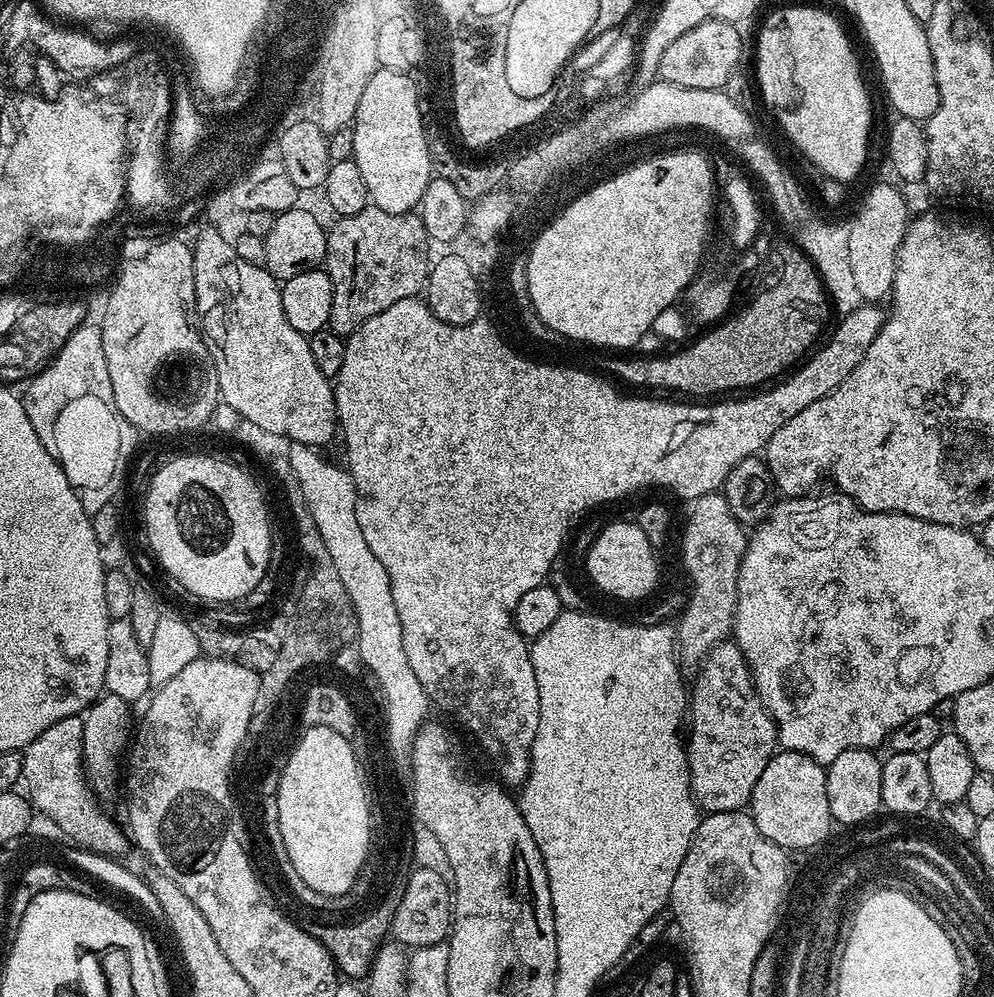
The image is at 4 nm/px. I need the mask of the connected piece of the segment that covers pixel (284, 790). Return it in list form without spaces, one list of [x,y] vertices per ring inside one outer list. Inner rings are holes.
[[[322,725],[305,727],[285,762],[276,790],[278,818],[282,842],[299,878],[326,898],[344,896],[356,884],[360,871],[365,870],[368,854],[364,840],[368,838],[369,811],[362,804],[364,777],[356,762],[355,750],[346,738]]]

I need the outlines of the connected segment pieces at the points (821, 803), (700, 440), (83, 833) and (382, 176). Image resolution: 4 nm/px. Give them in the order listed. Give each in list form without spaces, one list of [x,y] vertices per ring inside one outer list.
[[[777,751],[762,770],[762,778],[754,782],[750,815],[758,830],[782,849],[821,847],[834,829],[830,798],[826,798],[825,765],[801,752]]]
[[[415,296],[402,298],[402,302],[394,302],[394,306],[388,307],[387,310],[382,310],[382,314],[374,314],[374,318],[366,318],[366,322],[362,322],[362,326],[355,328],[351,336],[345,339],[346,359],[342,361],[342,370],[338,370],[338,374],[334,377],[334,391],[336,394],[338,432],[341,437],[344,435],[344,448],[348,451],[346,467],[348,475],[352,477],[352,481],[356,487],[358,526],[362,526],[362,534],[366,537],[366,546],[370,546],[374,558],[378,558],[378,562],[382,562],[382,566],[386,566],[386,574],[390,578],[390,588],[394,594],[394,606],[398,610],[398,622],[402,622],[402,646],[406,649],[406,658],[410,661],[410,670],[414,670],[414,675],[418,677],[418,682],[422,682],[422,690],[427,694],[429,701],[431,701],[435,707],[437,704],[444,712],[453,712],[453,714],[456,715],[457,722],[484,747],[485,754],[493,756],[492,764],[496,767],[497,774],[501,776],[499,779],[503,781],[505,785],[523,785],[524,780],[528,777],[528,771],[532,768],[532,743],[534,742],[534,734],[538,734],[538,714],[540,713],[540,707],[538,706],[538,678],[534,678],[534,666],[532,665],[529,641],[516,629],[516,607],[522,598],[522,594],[526,594],[526,590],[534,590],[537,586],[545,583],[545,581],[549,579],[549,573],[552,572],[556,564],[554,563],[556,555],[559,554],[560,547],[564,544],[564,535],[568,532],[568,523],[570,523],[579,512],[584,512],[587,508],[594,507],[595,504],[604,504],[607,500],[616,500],[619,496],[624,496],[627,492],[634,491],[635,488],[648,488],[651,484],[657,484],[660,488],[669,488],[674,495],[681,496],[684,502],[691,502],[694,498],[702,498],[702,494],[720,492],[721,489],[723,489],[726,478],[730,474],[730,470],[734,470],[734,466],[738,466],[738,462],[763,453],[764,449],[768,447],[774,430],[778,430],[778,426],[790,422],[790,418],[794,418],[794,414],[802,414],[802,410],[806,410],[806,406],[818,402],[818,398],[826,398],[826,394],[830,394],[830,390],[837,388],[843,380],[848,377],[850,370],[854,370],[854,366],[858,366],[858,362],[862,362],[866,350],[870,350],[870,344],[874,342],[874,338],[882,330],[885,319],[885,309],[880,309],[880,306],[877,306],[875,303],[864,304],[860,308],[854,309],[853,312],[847,313],[842,319],[844,321],[833,330],[832,337],[828,340],[828,345],[826,345],[825,348],[817,347],[783,382],[773,383],[771,386],[765,387],[755,394],[741,395],[744,396],[741,400],[732,400],[736,398],[721,399],[724,400],[721,404],[712,404],[716,402],[675,404],[672,400],[647,400],[647,398],[644,397],[647,395],[644,394],[636,394],[640,396],[623,396],[614,385],[607,384],[601,377],[602,375],[596,372],[590,376],[580,375],[580,372],[555,373],[553,371],[538,371],[536,374],[512,374],[512,370],[518,368],[518,366],[516,366],[518,360],[512,356],[511,352],[508,352],[508,350],[504,348],[504,345],[494,343],[492,329],[488,328],[488,323],[486,323],[483,318],[470,322],[469,324],[463,324],[462,326],[454,326],[450,322],[442,322],[442,318],[438,318],[429,310],[427,303],[425,303],[423,299]]]
[[[83,715],[71,716],[70,718],[62,718],[62,722],[54,722],[54,726],[50,726],[50,730],[42,730],[42,734],[34,740],[34,742],[27,745],[23,749],[23,783],[24,786],[27,786],[29,797],[35,806],[35,809],[42,813],[45,817],[50,818],[56,822],[59,826],[61,833],[66,837],[69,836],[70,841],[75,842],[79,847],[83,849],[90,849],[98,854],[109,855],[109,856],[120,856],[128,846],[130,846],[130,840],[127,836],[127,833],[119,826],[102,810],[100,804],[101,801],[95,792],[92,791],[92,788],[88,784],[87,776],[84,772],[84,717]]]
[[[378,67],[369,78],[358,102],[353,134],[352,159],[362,170],[369,201],[390,214],[413,211],[434,173],[419,102],[398,70]]]

